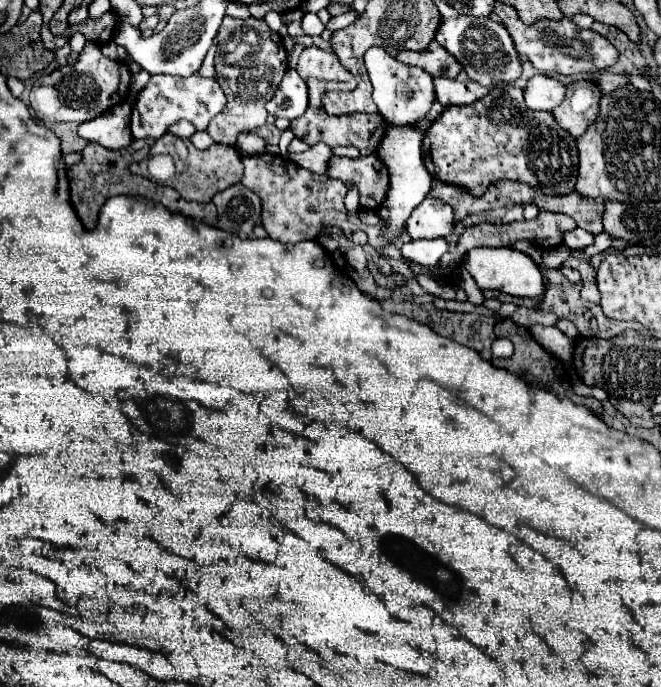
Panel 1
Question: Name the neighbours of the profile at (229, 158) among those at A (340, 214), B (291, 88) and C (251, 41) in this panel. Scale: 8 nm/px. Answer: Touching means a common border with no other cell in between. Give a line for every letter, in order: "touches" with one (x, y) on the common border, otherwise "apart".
A: touches (243, 169)
B: apart
C: touches (225, 143)

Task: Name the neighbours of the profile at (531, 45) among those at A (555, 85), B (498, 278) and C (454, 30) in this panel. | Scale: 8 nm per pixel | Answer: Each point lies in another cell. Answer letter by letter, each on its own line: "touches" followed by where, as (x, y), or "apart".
A: touches (548, 74)
B: apart
C: touches (512, 41)

